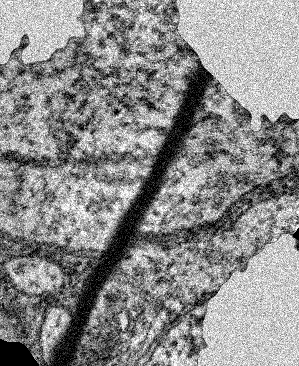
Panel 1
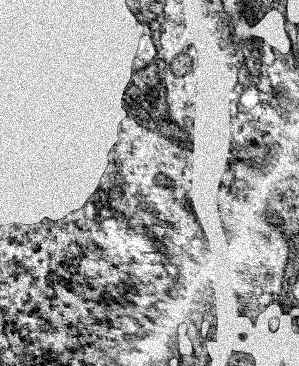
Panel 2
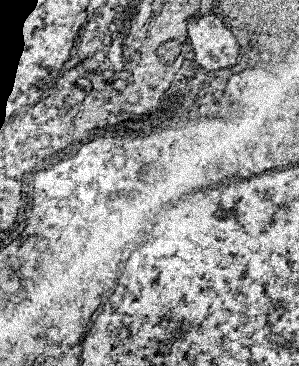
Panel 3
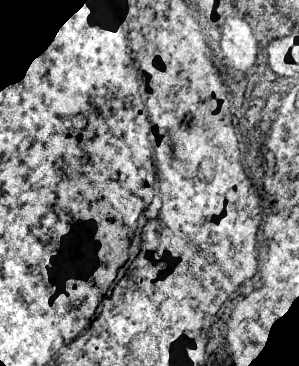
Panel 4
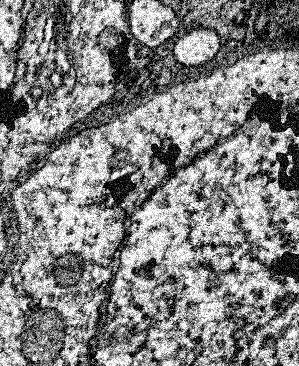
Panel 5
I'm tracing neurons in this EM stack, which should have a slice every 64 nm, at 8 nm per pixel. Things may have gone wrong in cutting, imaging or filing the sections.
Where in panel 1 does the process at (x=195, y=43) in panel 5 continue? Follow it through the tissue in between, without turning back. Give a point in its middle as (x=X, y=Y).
(x=36, y=274)

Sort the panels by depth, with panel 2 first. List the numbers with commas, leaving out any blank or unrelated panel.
2, 5, 3, 4, 1

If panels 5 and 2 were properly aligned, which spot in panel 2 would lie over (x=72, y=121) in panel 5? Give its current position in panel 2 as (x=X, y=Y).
(x=244, y=141)

